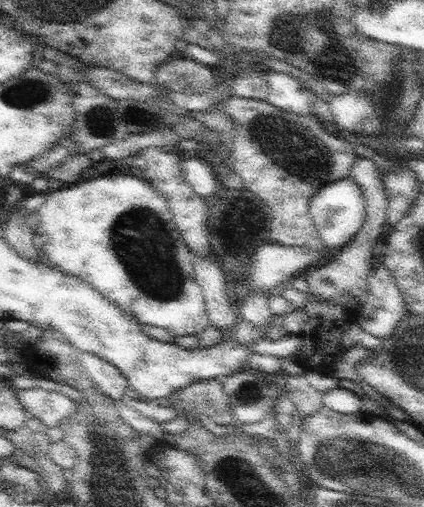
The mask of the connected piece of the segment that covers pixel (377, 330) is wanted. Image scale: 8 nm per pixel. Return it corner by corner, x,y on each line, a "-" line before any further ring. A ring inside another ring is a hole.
383,262
372,270
367,286
369,290
356,324
383,340
390,337
400,322
407,318
404,298
397,281

